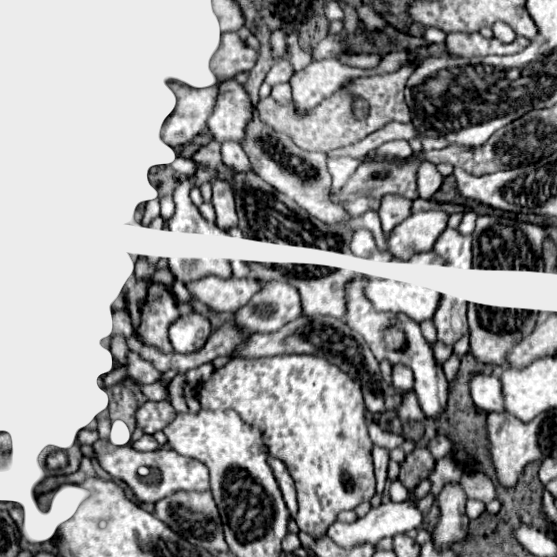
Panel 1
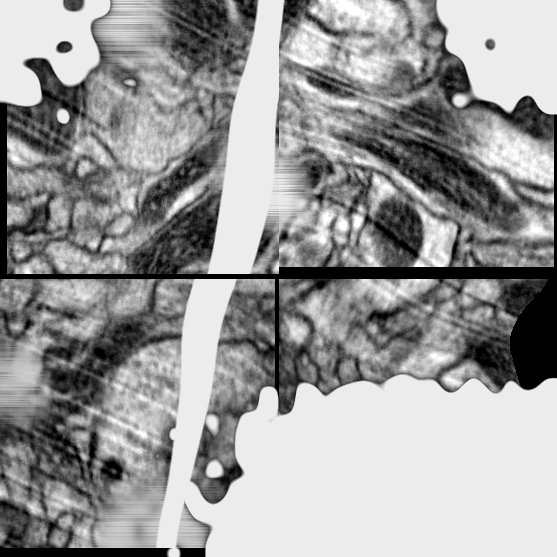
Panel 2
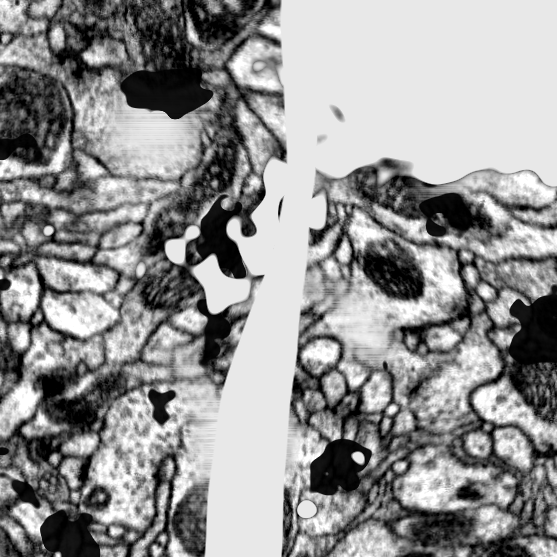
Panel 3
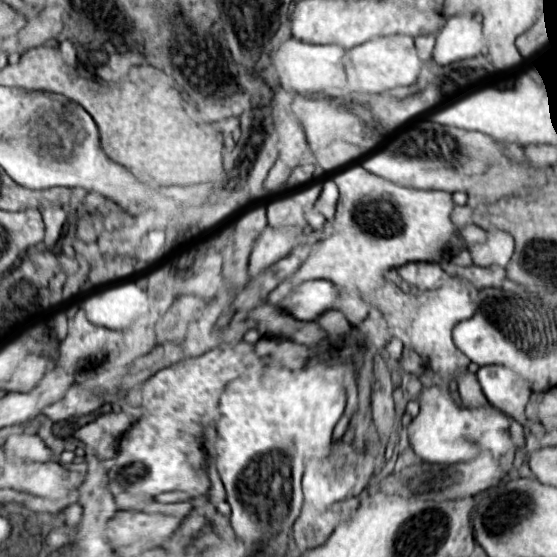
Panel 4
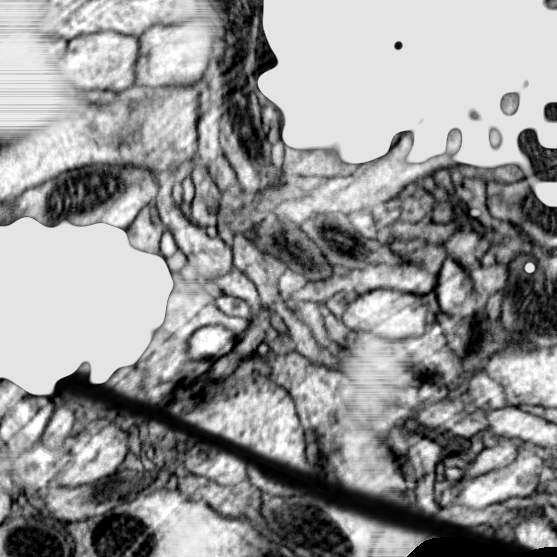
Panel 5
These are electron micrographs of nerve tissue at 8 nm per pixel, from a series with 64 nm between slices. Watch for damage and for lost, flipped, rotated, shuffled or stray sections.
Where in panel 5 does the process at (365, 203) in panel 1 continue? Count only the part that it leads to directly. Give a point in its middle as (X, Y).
(362, 221)

